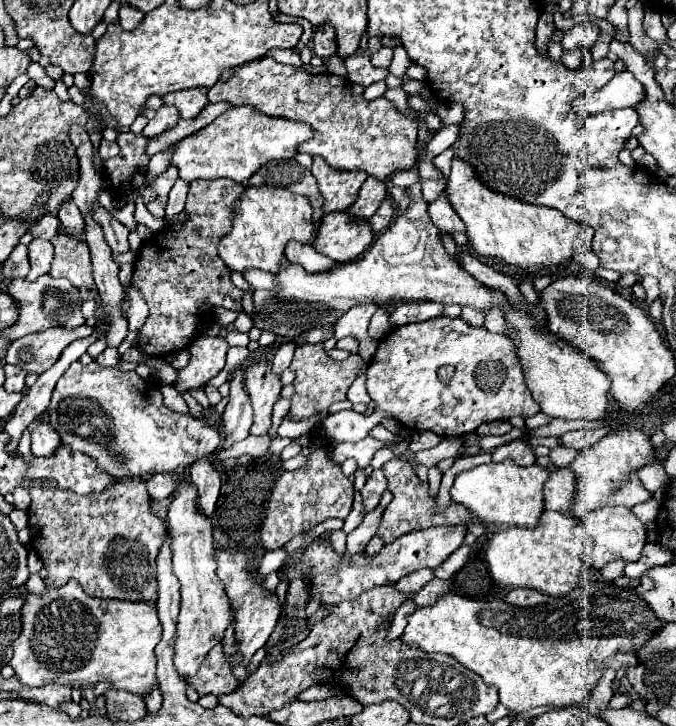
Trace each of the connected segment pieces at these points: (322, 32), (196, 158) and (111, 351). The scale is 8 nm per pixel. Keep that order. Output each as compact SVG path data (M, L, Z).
M323 26L319 30L315 30L313 34L313 52L321 58L329 58L331 54L335 54L335 32L329 26Z
M233 106L203 130L183 138L175 148L171 164L179 168L179 176L185 182L197 178L231 178L245 182L259 166L267 164L269 160L293 158L297 154L297 146L311 140L313 136L315 132L309 128L309 124L281 116L267 116L251 106Z
M107 346L107 350L97 358L97 362L101 366L115 366L119 362L119 354L117 354L117 348L113 346Z

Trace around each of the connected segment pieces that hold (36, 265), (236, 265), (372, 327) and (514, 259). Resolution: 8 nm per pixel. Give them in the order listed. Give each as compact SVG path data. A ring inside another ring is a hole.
M33 238L29 244L29 260L31 270L27 274L29 280L37 280L37 276L49 272L49 264L53 260L53 244L43 238Z
M245 188L241 202L235 204L235 212L235 224L219 244L219 256L233 272L243 274L251 268L259 268L277 274L283 268L285 246L289 240L301 244L311 244L315 240L309 200L285 188Z
M379 308L373 314L371 322L369 322L369 336L375 338L375 340L381 340L389 330L391 330L391 326L389 326L389 314L383 308Z
M453 158L447 180L449 200L457 216L465 222L469 246L489 258L499 258L507 264L519 266L525 272L551 268L567 262L577 246L579 224L565 218L555 208L521 202L513 196L491 190L477 174L477 170L461 158Z

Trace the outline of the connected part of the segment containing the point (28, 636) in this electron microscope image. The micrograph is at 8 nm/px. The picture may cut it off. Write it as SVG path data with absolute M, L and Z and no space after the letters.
M71 580L61 588L45 590L43 596L25 594L23 632L13 644L11 668L17 678L27 686L41 684L67 684L67 686L93 686L97 682L109 682L113 688L129 690L145 696L157 686L155 676L155 646L161 640L161 620L157 606L151 602L125 602L125 600L101 600L83 592L83 588Z

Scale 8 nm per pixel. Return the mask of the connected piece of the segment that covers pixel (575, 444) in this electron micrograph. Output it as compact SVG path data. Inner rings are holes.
M599 428L599 430L575 430L575 432L565 432L563 436L559 436L561 446L565 448L575 448L575 450L585 450L591 448L595 442L599 442L609 430L607 428Z

